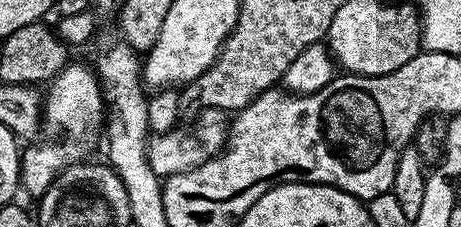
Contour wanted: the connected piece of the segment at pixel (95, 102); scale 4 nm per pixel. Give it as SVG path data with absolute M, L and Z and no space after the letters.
M70 63L53 78L51 84L48 86L46 97L43 101L43 117L46 126L53 129L59 129L64 133L65 141L45 141L42 145L37 145L34 149L29 149L20 154L21 158L21 172L19 174L19 185L22 190L33 196L33 199L39 199L51 187L51 183L57 178L60 173L65 170L67 163L80 163L86 160L89 148L97 141L97 133L102 132L103 118L107 113L107 106L105 98L101 95L101 83L97 79L96 72L92 68L89 69L85 65L76 65Z

